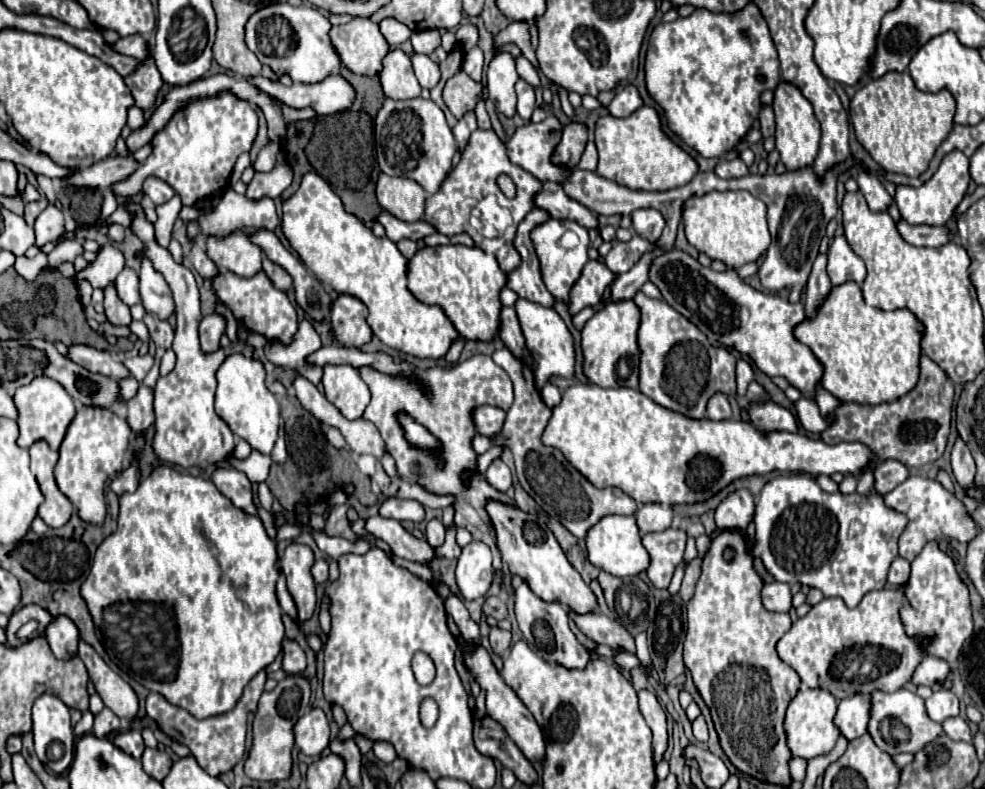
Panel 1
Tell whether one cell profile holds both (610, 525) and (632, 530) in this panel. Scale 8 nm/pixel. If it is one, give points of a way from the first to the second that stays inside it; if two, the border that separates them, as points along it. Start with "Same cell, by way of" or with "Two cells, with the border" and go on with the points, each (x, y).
Same cell, by way of (620, 528)

